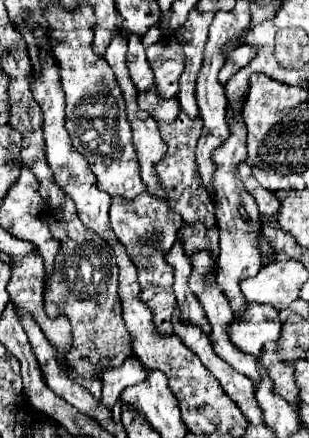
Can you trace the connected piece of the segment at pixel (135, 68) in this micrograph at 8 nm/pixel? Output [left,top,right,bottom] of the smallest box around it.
[126,35,154,93]

